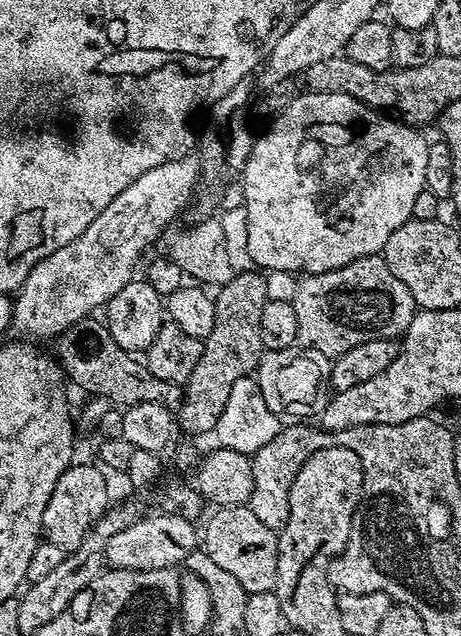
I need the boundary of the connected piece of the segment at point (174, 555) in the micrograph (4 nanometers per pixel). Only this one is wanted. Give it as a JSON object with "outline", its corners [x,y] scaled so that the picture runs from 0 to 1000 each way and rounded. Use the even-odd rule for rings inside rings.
{"outline":[[[362,803],[364,807],[338,807],[332,813],[297,811],[282,829],[256,835],[247,847],[239,847],[226,862],[228,884],[241,893],[271,895],[273,898],[334,898],[336,895],[382,895],[393,885],[406,884],[414,869],[427,868],[430,863],[430,832],[423,832],[419,821],[406,813],[393,813],[388,805]]]}

